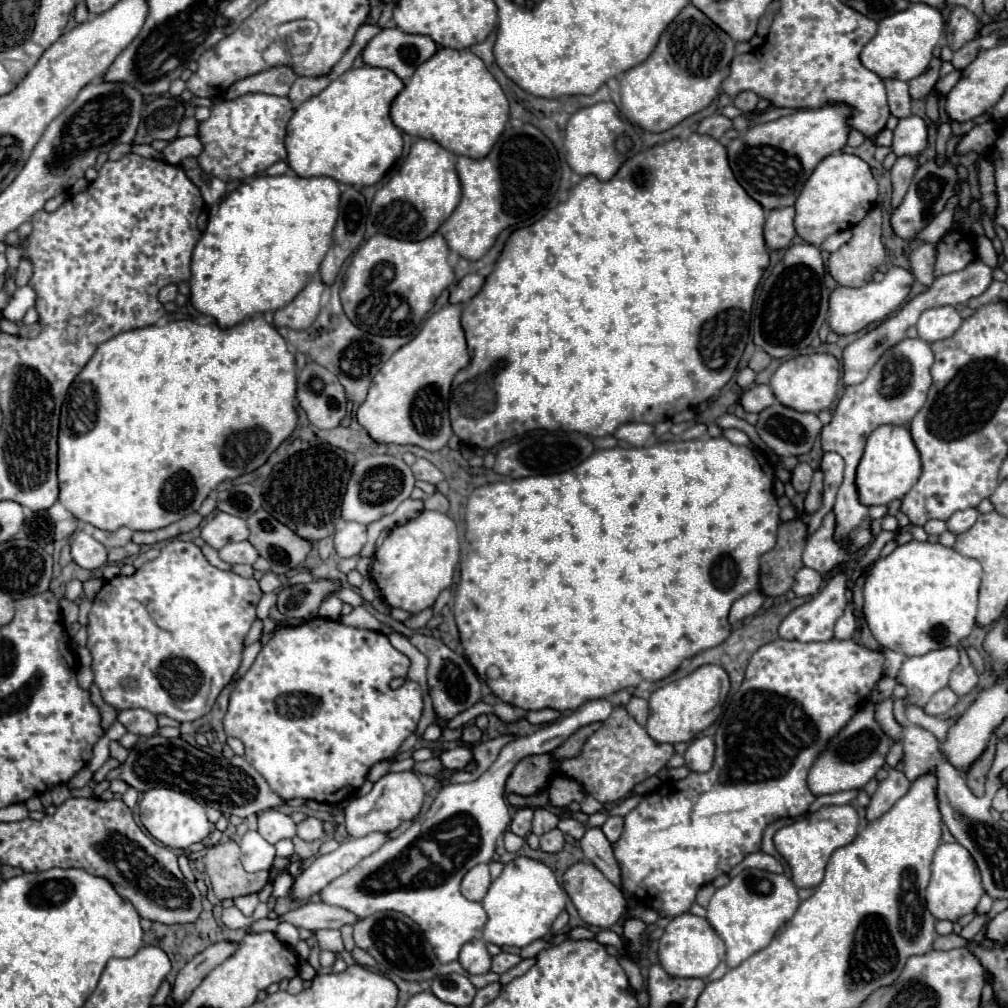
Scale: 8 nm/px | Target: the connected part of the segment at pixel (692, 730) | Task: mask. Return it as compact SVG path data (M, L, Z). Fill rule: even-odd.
M702 665L690 675L656 689L648 699L650 703L650 717L646 723L648 735L660 743L692 741L700 731L704 731L716 721L718 713L710 711L714 711L722 703L722 685L730 685L728 673L720 665Z

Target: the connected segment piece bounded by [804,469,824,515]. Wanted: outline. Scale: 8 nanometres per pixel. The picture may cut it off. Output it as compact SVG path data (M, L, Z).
M816 469L814 471L814 477L812 477L812 485L810 485L810 491L806 495L806 501L804 501L804 511L808 515L812 515L820 505L822 505L822 471Z

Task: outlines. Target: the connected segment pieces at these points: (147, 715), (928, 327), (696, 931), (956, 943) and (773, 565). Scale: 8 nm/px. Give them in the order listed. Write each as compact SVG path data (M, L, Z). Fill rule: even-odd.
M126 709L118 713L118 721L126 727L126 731L150 737L158 731L158 721L150 711L144 709Z
M944 305L944 307L926 309L920 315L920 319L916 323L916 329L918 329L920 339L924 339L928 343L934 343L934 341L952 337L956 333L956 329L960 327L960 323L962 323L960 313L954 307Z
M684 913L674 919L664 929L664 935L660 937L660 965L664 971L672 977L708 977L720 961L724 961L724 941L718 937L718 933L712 929L712 925L698 915Z
M950 933L950 935L938 935L934 939L934 949L956 949L956 947L970 947L970 941L956 935L956 933Z
M784 523L778 543L760 559L760 587L764 595L780 597L790 591L796 571L802 567L802 551L808 541L808 525Z

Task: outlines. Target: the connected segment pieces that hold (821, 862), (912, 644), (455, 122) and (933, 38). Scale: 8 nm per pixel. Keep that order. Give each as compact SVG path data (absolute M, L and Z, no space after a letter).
M826 805L812 813L808 819L782 827L774 833L774 847L792 871L796 887L816 887L824 879L824 869L830 855L856 837L858 813L852 805Z
M910 541L906 545L898 545L888 557L874 563L864 583L864 615L868 629L882 647L908 657L924 655L932 649L956 647L964 637L970 635L976 625L980 579L982 565L976 559L964 557L950 547L928 541Z
M440 47L426 63L422 63L412 79L406 83L402 93L394 99L390 117L398 129L412 137L420 139L432 139L440 143L444 149L452 151L454 155L466 155L472 159L482 159L490 153L492 145L498 141L500 133L504 131L504 125L508 121L510 105L508 99L498 85L498 81L492 77L492 73L486 69L484 61L474 55L468 49L456 51L456 49L446 49Z
M912 3L908 9L894 13L892 17L884 17L878 23L878 33L862 49L860 61L864 67L874 71L882 79L892 77L900 81L910 81L928 67L934 47L938 45L942 35L944 35L944 19L940 9L924 3Z

